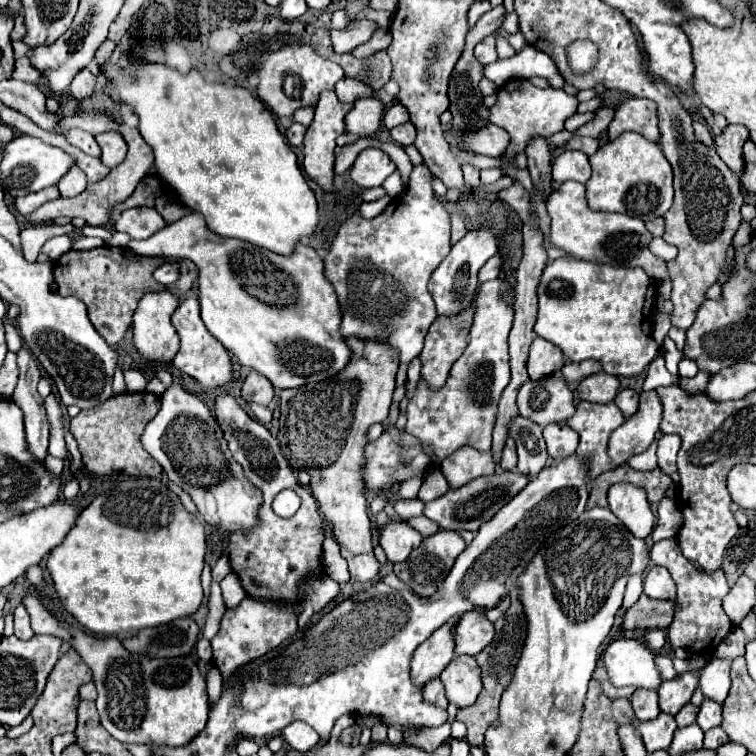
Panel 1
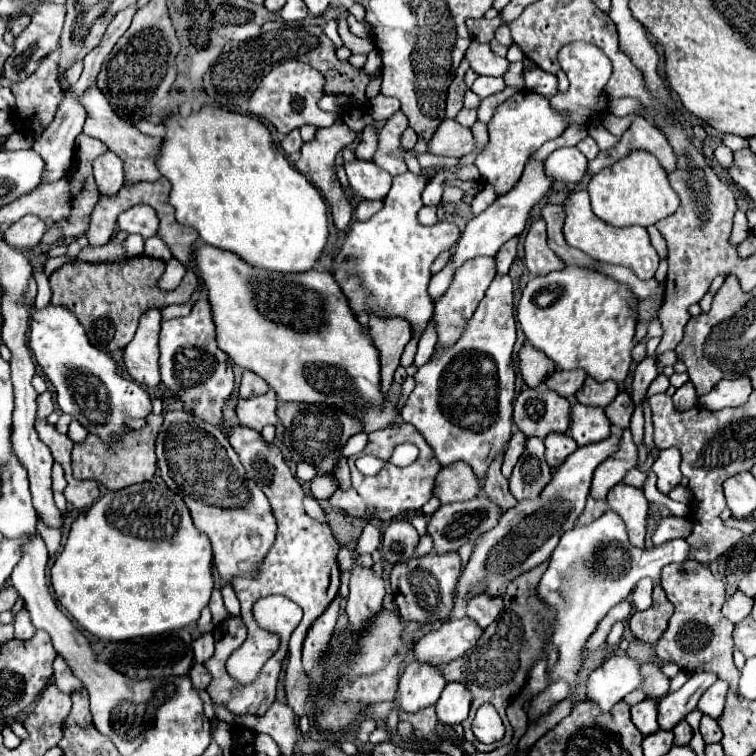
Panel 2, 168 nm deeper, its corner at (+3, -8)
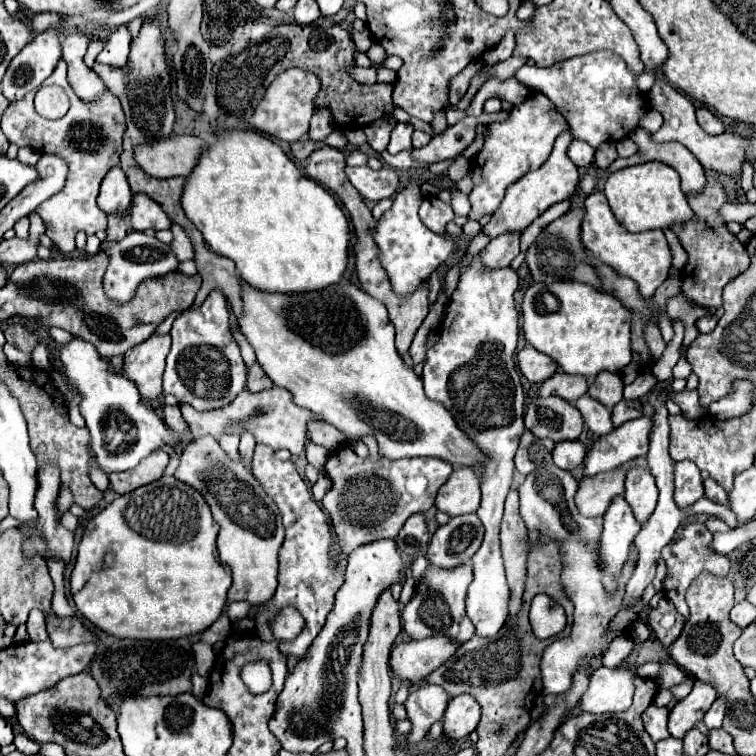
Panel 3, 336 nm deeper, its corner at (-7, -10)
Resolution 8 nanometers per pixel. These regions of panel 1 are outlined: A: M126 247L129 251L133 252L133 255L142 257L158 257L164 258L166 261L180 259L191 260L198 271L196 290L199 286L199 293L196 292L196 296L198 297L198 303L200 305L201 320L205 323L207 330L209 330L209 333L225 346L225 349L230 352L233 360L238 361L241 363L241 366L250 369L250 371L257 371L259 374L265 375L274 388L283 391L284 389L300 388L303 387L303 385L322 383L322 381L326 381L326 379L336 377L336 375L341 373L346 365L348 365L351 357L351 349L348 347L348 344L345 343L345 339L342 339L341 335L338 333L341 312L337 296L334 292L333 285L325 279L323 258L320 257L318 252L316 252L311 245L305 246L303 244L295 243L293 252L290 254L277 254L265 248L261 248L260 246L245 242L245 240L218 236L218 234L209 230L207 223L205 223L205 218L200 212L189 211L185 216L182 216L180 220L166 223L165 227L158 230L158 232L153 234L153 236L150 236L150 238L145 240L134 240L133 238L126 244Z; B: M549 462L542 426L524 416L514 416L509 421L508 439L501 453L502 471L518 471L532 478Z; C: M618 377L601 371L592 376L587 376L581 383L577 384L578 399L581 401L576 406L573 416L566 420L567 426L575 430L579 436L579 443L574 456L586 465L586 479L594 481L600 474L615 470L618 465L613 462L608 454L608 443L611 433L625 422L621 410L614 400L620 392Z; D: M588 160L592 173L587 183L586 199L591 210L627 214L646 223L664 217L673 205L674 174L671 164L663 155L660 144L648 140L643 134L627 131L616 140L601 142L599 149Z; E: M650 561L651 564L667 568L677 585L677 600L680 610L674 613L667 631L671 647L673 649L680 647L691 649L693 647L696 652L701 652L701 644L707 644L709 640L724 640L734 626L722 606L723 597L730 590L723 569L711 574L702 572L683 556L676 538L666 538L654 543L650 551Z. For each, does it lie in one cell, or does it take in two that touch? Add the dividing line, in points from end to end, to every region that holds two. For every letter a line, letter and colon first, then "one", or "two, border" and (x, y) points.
A: one
B: two, border (508, 438), (515, 445), (517, 455), (516, 470)
C: two, border (581, 401), (599, 403), (613, 401)
D: one
E: one

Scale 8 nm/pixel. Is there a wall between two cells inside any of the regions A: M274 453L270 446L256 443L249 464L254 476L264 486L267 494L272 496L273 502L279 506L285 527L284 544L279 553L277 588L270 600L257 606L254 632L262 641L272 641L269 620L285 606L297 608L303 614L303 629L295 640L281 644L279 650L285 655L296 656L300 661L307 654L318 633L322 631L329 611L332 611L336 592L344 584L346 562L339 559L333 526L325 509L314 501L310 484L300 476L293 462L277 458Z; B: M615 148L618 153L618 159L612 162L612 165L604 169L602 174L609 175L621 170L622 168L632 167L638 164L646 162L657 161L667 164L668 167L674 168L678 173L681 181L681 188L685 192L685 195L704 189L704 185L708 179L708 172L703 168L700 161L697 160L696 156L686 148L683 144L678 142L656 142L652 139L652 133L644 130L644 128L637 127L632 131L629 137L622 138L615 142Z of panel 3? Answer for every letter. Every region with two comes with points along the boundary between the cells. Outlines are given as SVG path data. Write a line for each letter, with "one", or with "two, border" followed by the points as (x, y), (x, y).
A: one
B: two, border (629, 136), (636, 146), (636, 150), (629, 156), (619, 157)

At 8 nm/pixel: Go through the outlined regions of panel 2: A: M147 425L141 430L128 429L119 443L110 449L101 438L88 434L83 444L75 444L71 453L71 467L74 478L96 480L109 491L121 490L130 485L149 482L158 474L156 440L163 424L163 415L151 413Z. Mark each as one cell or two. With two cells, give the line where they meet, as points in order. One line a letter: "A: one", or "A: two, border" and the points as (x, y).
A: one

